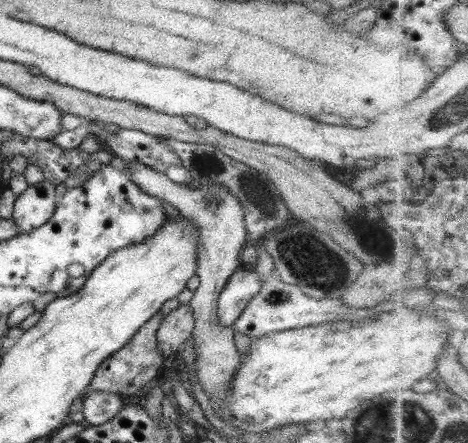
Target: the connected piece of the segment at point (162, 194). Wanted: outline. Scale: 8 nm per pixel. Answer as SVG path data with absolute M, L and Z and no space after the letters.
M125 160L125 169L129 179L139 187L139 189L146 194L156 197L160 201L167 201L169 205L175 207L185 219L189 219L191 225L195 225L195 233L197 233L197 269L195 270L195 277L198 277L199 284L193 291L191 300L187 304L192 310L192 319L194 320L194 327L192 330L193 349L195 351L195 372L199 385L203 389L209 399L209 403L213 411L219 415L223 404L225 404L225 396L229 394L228 383L232 379L234 370L237 368L240 359L239 354L234 347L233 333L234 329L220 327L216 319L216 306L219 294L223 289L227 279L231 274L239 269L241 265L240 251L245 246L245 227L244 215L241 211L241 205L237 197L233 197L229 193L229 189L221 187L221 185L200 185L199 188L191 187L190 185L175 184L167 176L152 170L144 163L135 160Z

